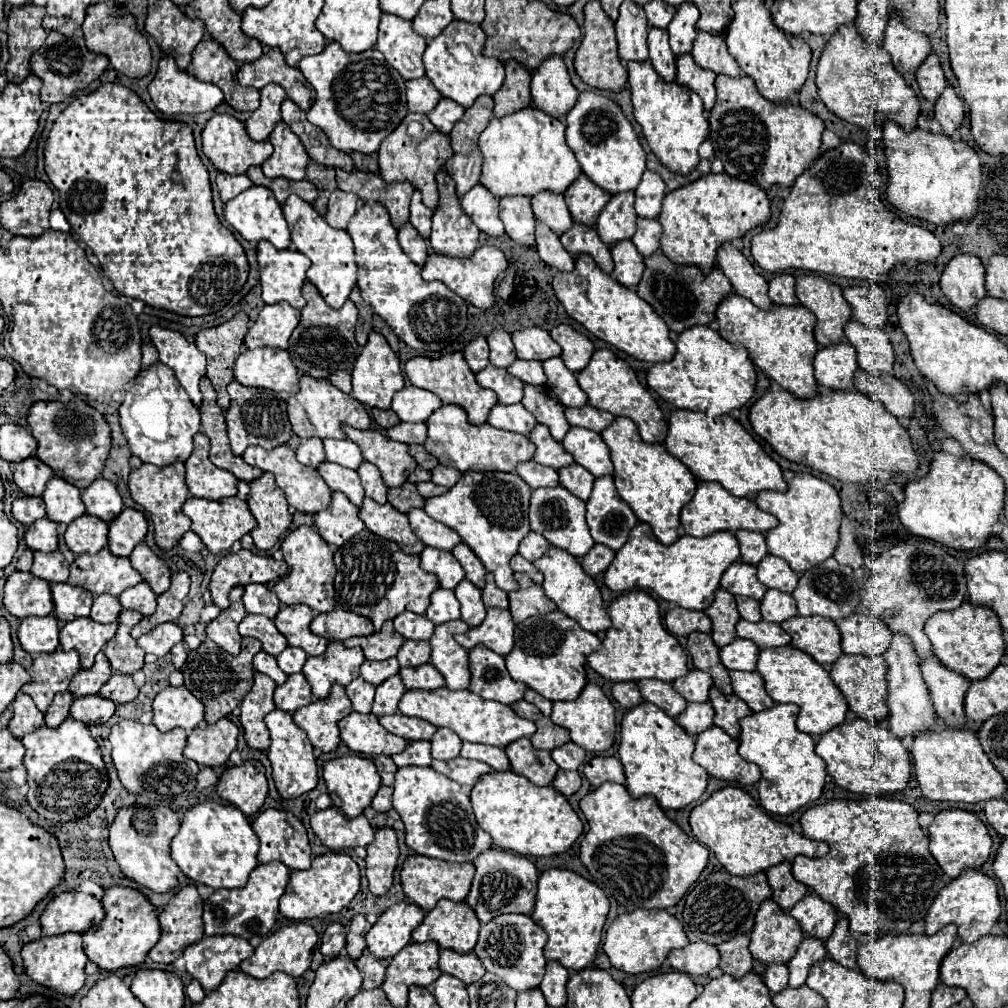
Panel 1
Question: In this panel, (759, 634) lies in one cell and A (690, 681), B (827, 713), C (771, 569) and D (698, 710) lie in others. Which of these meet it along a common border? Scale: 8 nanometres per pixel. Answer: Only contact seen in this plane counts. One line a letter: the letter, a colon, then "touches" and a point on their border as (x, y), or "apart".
A: apart
B: touches (775, 646)
C: apart
D: apart

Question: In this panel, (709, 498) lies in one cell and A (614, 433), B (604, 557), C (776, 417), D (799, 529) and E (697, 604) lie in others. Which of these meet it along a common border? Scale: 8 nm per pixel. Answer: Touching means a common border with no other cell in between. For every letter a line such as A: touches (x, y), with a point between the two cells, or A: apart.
A: touches (686, 504)
B: apart
C: apart
D: touches (770, 514)
E: touches (709, 534)

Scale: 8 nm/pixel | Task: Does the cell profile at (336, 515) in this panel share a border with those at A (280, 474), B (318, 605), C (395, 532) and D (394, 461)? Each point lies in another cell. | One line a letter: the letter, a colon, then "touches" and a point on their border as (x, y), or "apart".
A: touches (328, 505)
B: touches (322, 537)
C: touches (361, 518)
D: apart

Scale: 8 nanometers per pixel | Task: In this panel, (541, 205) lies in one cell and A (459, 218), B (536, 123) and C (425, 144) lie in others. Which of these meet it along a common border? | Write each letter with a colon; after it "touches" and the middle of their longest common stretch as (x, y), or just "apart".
A: apart
B: touches (547, 191)
C: apart

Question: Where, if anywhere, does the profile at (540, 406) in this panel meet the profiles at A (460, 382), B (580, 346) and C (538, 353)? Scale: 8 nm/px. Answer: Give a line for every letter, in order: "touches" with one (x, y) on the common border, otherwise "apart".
A: apart
B: apart
C: apart

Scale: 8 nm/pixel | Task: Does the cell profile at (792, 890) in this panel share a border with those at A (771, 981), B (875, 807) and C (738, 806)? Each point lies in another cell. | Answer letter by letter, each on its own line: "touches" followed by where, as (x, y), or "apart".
A: apart
B: touches (797, 880)
C: touches (778, 864)

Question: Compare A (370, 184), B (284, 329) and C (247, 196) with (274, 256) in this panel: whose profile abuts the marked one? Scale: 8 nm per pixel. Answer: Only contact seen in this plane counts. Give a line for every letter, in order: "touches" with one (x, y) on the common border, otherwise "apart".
A: apart
B: touches (284, 300)
C: touches (272, 244)

